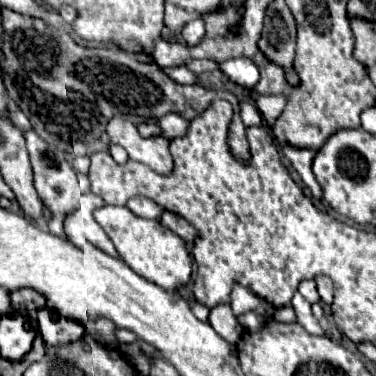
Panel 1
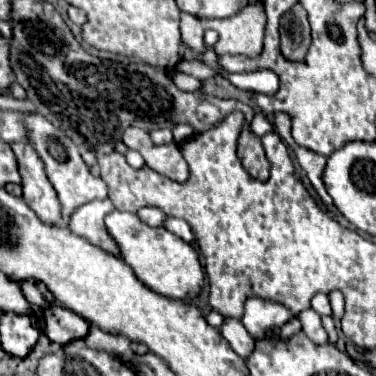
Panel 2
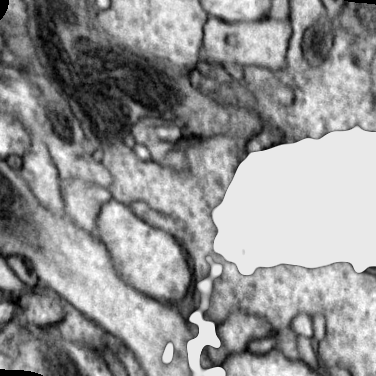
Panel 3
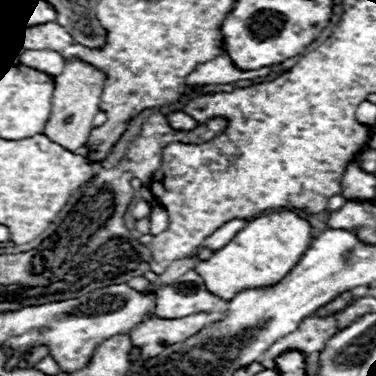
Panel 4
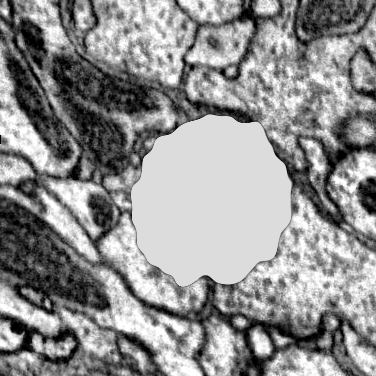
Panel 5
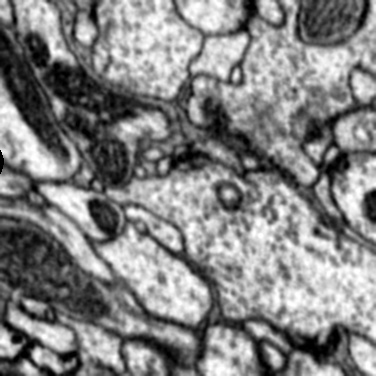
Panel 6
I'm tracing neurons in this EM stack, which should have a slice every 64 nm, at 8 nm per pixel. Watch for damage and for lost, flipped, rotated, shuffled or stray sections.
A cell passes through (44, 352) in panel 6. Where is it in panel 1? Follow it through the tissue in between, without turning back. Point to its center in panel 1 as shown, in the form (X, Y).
(53, 329)

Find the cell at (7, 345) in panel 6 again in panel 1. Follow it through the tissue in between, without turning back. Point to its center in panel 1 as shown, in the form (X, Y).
(13, 340)

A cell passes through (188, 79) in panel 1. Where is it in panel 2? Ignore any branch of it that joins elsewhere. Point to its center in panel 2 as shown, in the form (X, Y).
(189, 84)

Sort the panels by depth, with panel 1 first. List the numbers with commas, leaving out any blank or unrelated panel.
1, 2, 3, 4, 5, 6

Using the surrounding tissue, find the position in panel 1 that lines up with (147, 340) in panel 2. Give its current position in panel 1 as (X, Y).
(136, 334)

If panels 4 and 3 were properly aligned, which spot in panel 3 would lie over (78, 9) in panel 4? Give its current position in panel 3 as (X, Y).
(338, 24)

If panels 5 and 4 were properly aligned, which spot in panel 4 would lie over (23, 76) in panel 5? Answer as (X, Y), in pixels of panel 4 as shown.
(31, 312)

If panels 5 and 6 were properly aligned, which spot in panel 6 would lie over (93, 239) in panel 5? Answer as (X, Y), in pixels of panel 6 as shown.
(98, 248)

